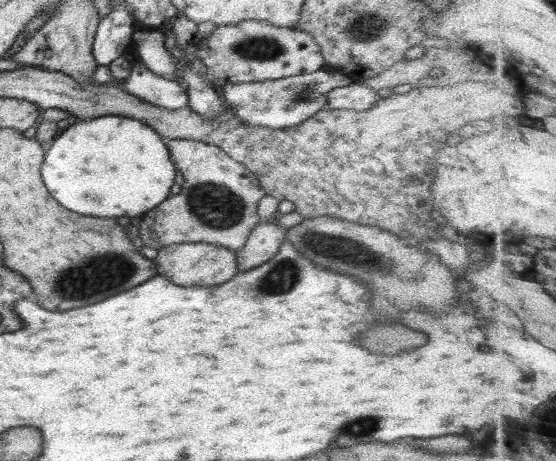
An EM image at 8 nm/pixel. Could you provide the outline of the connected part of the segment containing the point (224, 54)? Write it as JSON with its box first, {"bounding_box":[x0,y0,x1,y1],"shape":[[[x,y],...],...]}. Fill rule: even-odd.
{"bounding_box":[192,20,326,83],"shape":[[[245,20],[217,26],[211,35],[196,35],[192,43],[197,46],[194,54],[207,66],[208,72],[218,83],[281,79],[326,68],[320,47],[310,33],[295,30],[293,27],[277,27],[267,21]]]}

